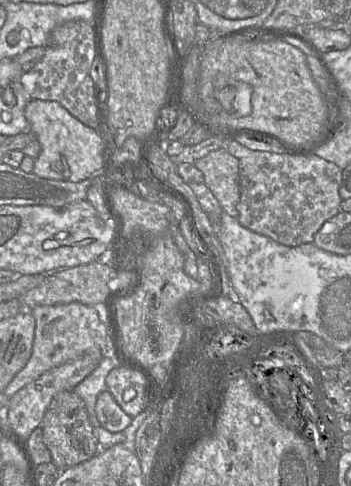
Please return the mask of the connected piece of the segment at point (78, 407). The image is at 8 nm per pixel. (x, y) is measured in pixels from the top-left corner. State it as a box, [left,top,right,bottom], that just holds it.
[40,390,100,470]

